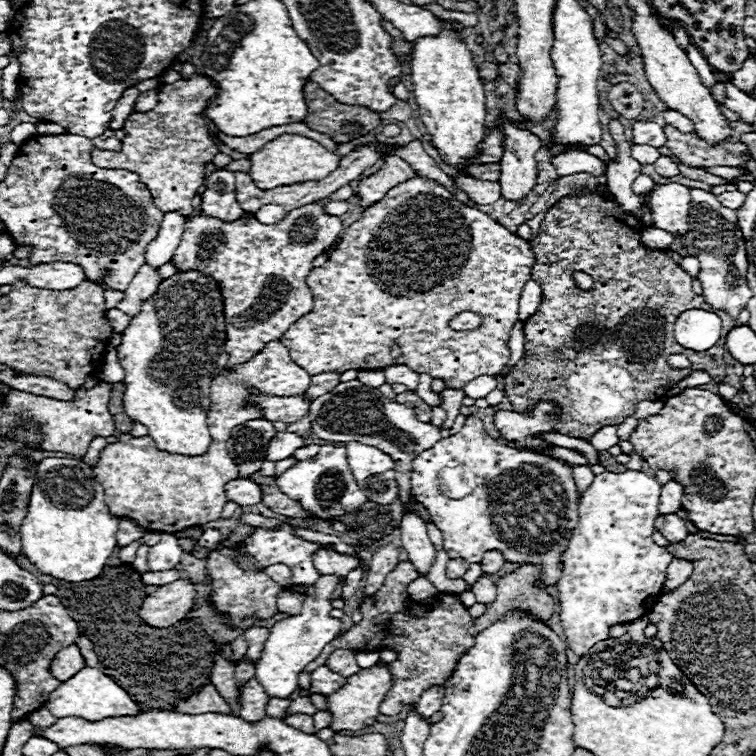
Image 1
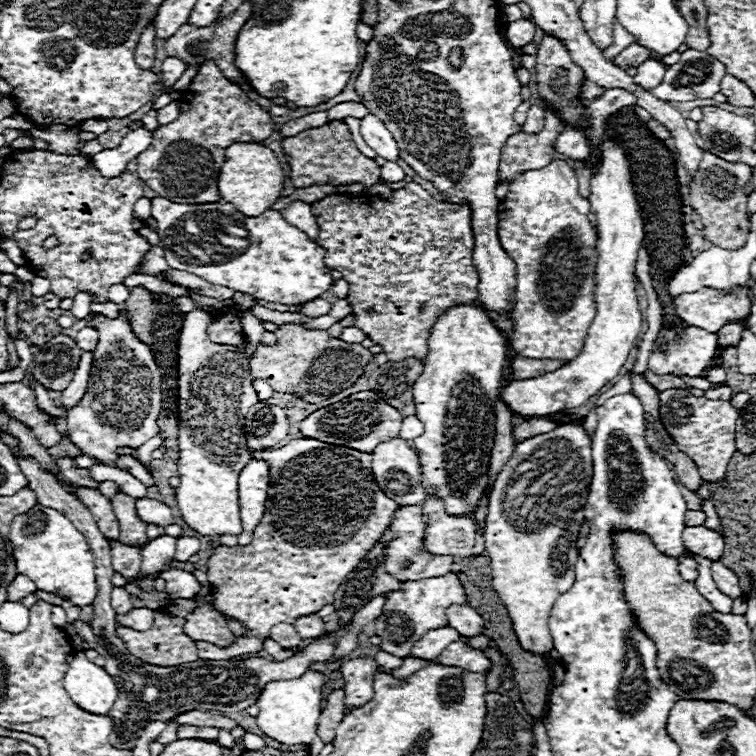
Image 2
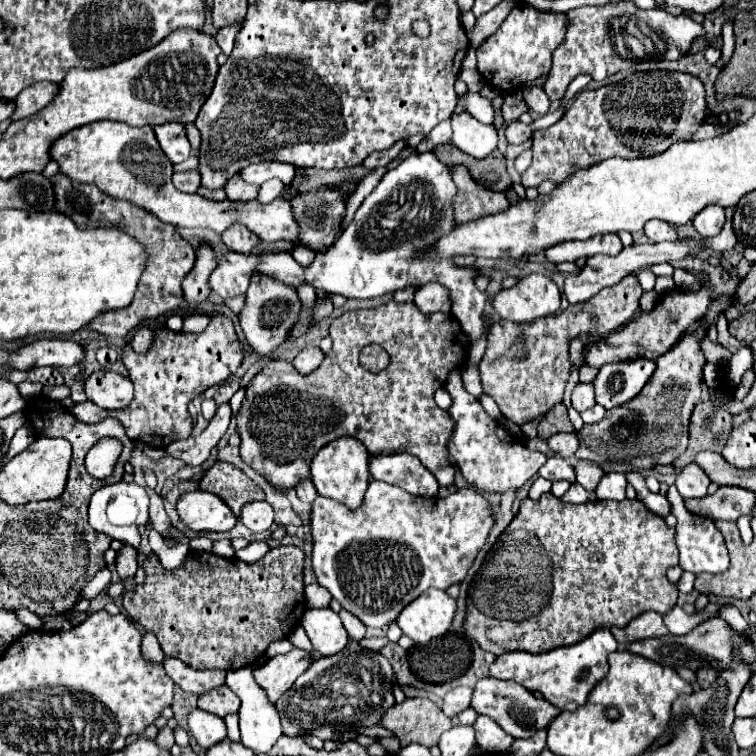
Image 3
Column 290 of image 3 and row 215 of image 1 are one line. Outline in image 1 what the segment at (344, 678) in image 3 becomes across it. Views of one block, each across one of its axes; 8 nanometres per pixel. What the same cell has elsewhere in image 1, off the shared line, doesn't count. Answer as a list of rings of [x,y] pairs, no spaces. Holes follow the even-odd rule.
[[[690,188],[690,212],[688,212],[688,234],[682,236],[684,250],[696,250],[696,258],[700,260],[700,274],[698,280],[702,284],[702,296],[712,308],[728,312],[736,318],[744,308],[746,302],[752,298],[752,290],[746,284],[746,270],[748,258],[742,240],[742,232],[738,228],[736,212],[722,206],[720,200],[706,190]]]

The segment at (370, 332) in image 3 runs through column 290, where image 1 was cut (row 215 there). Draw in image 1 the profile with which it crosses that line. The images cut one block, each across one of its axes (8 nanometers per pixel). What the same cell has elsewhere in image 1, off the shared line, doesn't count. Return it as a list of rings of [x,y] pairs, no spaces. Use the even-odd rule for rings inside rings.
[[[414,176],[412,180],[406,180],[404,184],[392,188],[384,200],[376,202],[374,206],[368,208],[368,212],[364,212],[364,216],[354,222],[340,238],[342,242],[330,252],[328,262],[320,268],[314,268],[308,276],[308,284],[314,292],[314,312],[310,312],[308,316],[300,318],[296,324],[292,324],[292,328],[288,328],[288,332],[284,332],[284,336],[280,338],[282,344],[288,348],[292,360],[296,364],[300,364],[300,368],[304,368],[310,376],[314,374],[322,374],[322,372],[346,372],[352,368],[358,370],[374,370],[374,368],[386,368],[390,364],[406,364],[408,368],[412,368],[414,372],[422,374],[430,374],[432,378],[440,378],[444,380],[446,388],[458,388],[462,390],[470,380],[474,380],[476,376],[482,374],[498,374],[510,360],[510,350],[508,350],[508,338],[510,338],[510,330],[514,328],[514,322],[518,322],[518,300],[520,300],[520,292],[522,286],[532,278],[532,266],[534,266],[534,252],[530,248],[530,242],[518,238],[514,232],[508,232],[504,226],[500,226],[496,220],[492,220],[488,214],[476,210],[476,208],[468,208],[462,202],[458,202],[442,184],[424,178],[424,176]],[[460,312],[474,312],[482,318],[482,324],[476,330],[450,330],[448,328],[448,320],[454,318]],[[392,344],[400,346],[402,356],[400,358],[392,358]]]

